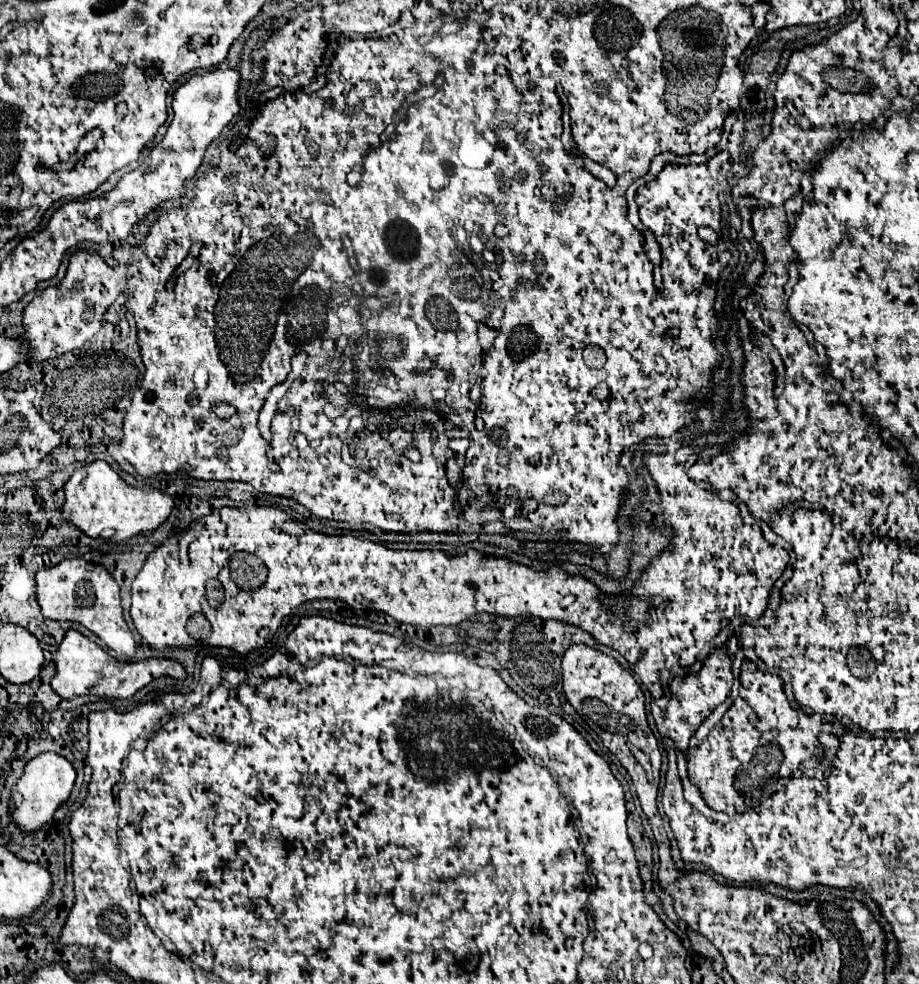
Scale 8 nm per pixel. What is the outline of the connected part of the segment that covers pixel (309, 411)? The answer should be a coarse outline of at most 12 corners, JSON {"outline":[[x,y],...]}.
{"outline":[[290,397],[288,415],[298,415],[308,441],[323,439],[334,423],[324,399]]}

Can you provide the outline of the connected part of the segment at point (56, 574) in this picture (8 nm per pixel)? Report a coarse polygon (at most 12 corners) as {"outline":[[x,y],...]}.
{"outline":[[105,566],[37,572],[45,618],[79,622],[117,654],[137,646]]}

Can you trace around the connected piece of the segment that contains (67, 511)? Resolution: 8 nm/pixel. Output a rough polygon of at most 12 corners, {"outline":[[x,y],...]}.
{"outline":[[105,462],[73,472],[63,518],[123,542],[155,530],[173,496],[135,488]]}

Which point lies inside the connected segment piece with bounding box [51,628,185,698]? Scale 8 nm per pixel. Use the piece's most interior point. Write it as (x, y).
(83, 667)

